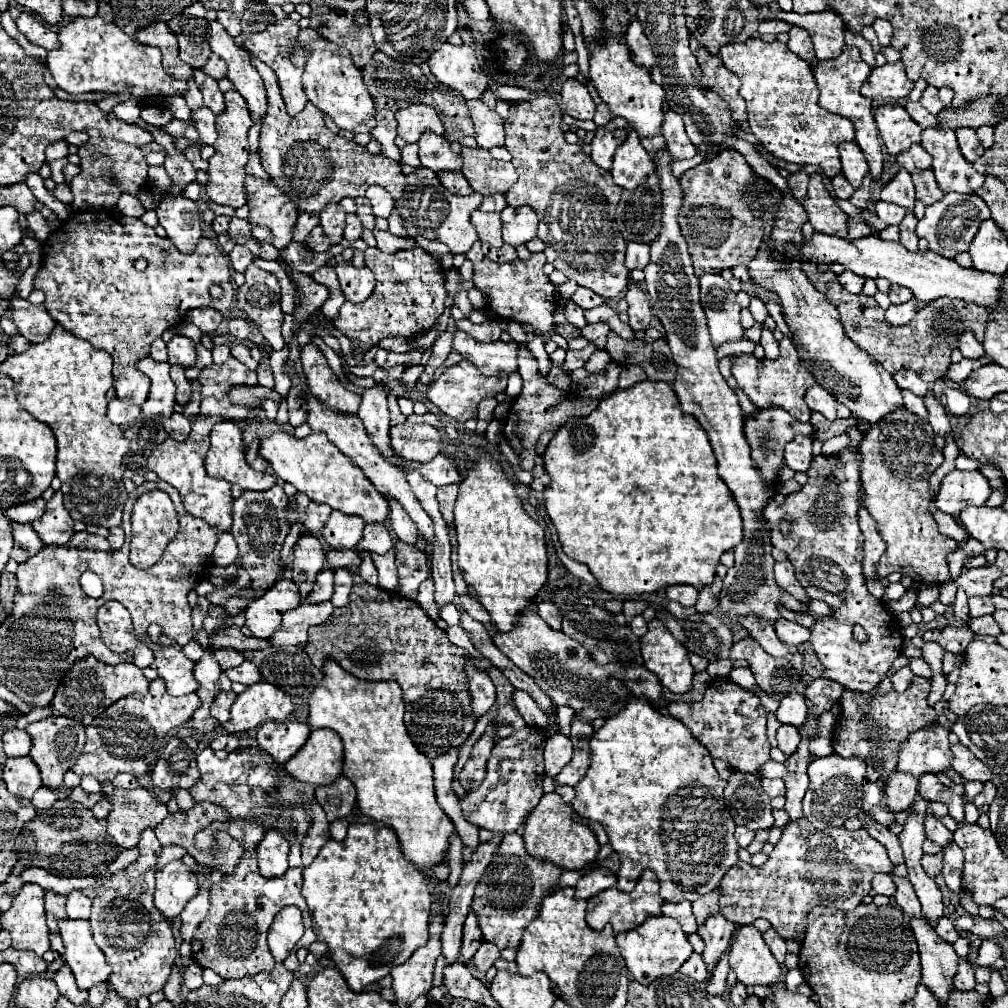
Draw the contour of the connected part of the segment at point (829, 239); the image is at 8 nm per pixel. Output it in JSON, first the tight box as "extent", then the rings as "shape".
{"extent":[801,232,1003,310],"shape":[[[815,232],[809,244],[807,242],[801,244],[801,258],[809,262],[817,262],[817,264],[837,262],[863,278],[887,278],[893,284],[901,284],[909,288],[923,302],[931,302],[941,296],[947,296],[947,298],[959,298],[965,302],[981,304],[983,308],[991,308],[991,310],[999,306],[1003,276],[979,272],[975,268],[963,268],[955,260],[937,256],[931,250],[929,252],[909,252],[903,244],[887,242],[877,236],[865,236],[859,240],[847,242],[837,236]]]}

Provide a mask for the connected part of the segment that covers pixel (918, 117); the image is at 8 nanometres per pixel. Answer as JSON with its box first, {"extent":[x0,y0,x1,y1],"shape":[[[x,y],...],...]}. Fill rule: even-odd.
{"extent":[905,102,937,128],"shape":[[[905,102],[905,110],[909,112],[909,116],[921,126],[921,128],[929,128],[929,126],[937,126],[937,116],[933,116],[931,112],[927,112],[921,102]]]}

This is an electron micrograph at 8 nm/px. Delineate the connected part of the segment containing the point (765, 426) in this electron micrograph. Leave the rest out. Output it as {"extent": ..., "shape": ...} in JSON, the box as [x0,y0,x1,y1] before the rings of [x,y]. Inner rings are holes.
{"extent":[743,406,813,484],"shape":[[[771,406],[771,408],[759,410],[757,414],[745,416],[743,430],[745,430],[745,436],[747,436],[747,444],[751,448],[753,464],[755,464],[755,468],[759,468],[759,472],[763,472],[763,482],[765,484],[773,484],[779,468],[783,466],[783,448],[785,448],[785,444],[791,442],[797,434],[813,434],[811,424],[803,424],[803,422],[795,420],[783,408],[777,408],[777,406]]]}

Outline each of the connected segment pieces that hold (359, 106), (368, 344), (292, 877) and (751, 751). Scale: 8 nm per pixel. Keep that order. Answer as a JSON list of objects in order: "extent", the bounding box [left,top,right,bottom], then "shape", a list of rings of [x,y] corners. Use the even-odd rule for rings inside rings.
[{"extent":[299,34,375,134],"shape":[[[301,34],[299,42],[309,48],[309,60],[307,60],[305,74],[303,74],[303,88],[307,92],[309,102],[315,104],[323,114],[327,114],[341,130],[349,130],[355,134],[373,130],[375,128],[373,100],[347,48],[335,42],[329,42],[325,38],[307,40],[305,34]]]},{"extent":[333,246,447,354],"shape":[[[419,246],[399,250],[395,254],[383,254],[377,248],[367,248],[365,266],[377,278],[373,294],[361,304],[343,304],[333,320],[333,326],[351,340],[355,354],[367,354],[383,338],[399,336],[411,340],[419,332],[431,330],[437,324],[439,316],[445,312],[447,290],[445,270],[431,254]]]},{"extent":[191,851,315,978],"shape":[[[245,851],[239,858],[235,870],[231,874],[223,874],[221,882],[211,886],[211,908],[203,924],[195,930],[195,940],[191,942],[193,948],[193,960],[201,968],[211,968],[219,976],[227,978],[243,978],[251,974],[259,974],[263,970],[271,970],[275,966],[275,960],[267,946],[267,932],[277,916],[277,912],[289,904],[297,906],[303,912],[305,922],[305,934],[295,944],[287,960],[283,962],[287,970],[297,972],[299,962],[295,952],[303,946],[309,946],[315,942],[315,932],[311,926],[311,914],[307,910],[307,904],[301,896],[301,868],[289,868],[279,878],[265,878],[257,870],[257,852]]]},{"extent":[669,678,771,774],"shape":[[[715,678],[711,686],[705,690],[701,702],[671,702],[669,714],[683,722],[691,730],[691,734],[695,734],[695,738],[705,744],[713,758],[729,762],[729,766],[737,772],[755,774],[757,766],[769,760],[771,744],[765,736],[767,712],[763,710],[761,700],[753,690],[745,690],[729,678]]]}]

